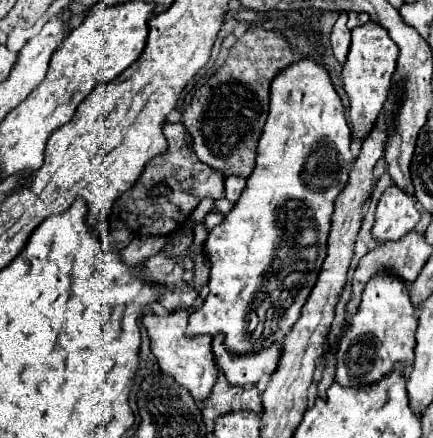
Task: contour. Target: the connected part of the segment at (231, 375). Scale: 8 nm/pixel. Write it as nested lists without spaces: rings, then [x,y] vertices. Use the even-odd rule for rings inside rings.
[[[216,335],[216,339],[212,339],[212,351],[216,355],[216,365],[224,371],[228,383],[232,383],[232,387],[250,389],[260,383],[262,375],[272,375],[276,371],[282,347],[276,343],[258,353],[232,355],[230,351],[224,351],[224,335]]]

